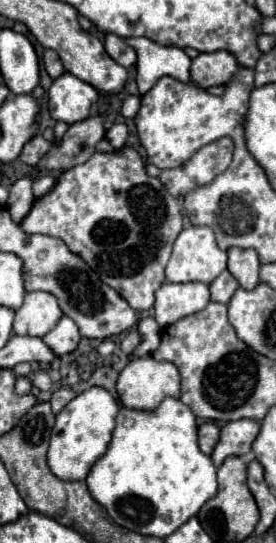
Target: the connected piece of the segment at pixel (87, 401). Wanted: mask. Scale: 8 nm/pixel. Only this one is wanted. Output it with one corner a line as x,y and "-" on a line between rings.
89,387
79,393
61,413
55,417
55,427
51,431
51,443
47,451
47,461
51,471
65,481
81,481
87,477
91,465
105,453
111,433
115,427
115,415
119,411
113,395
103,387

